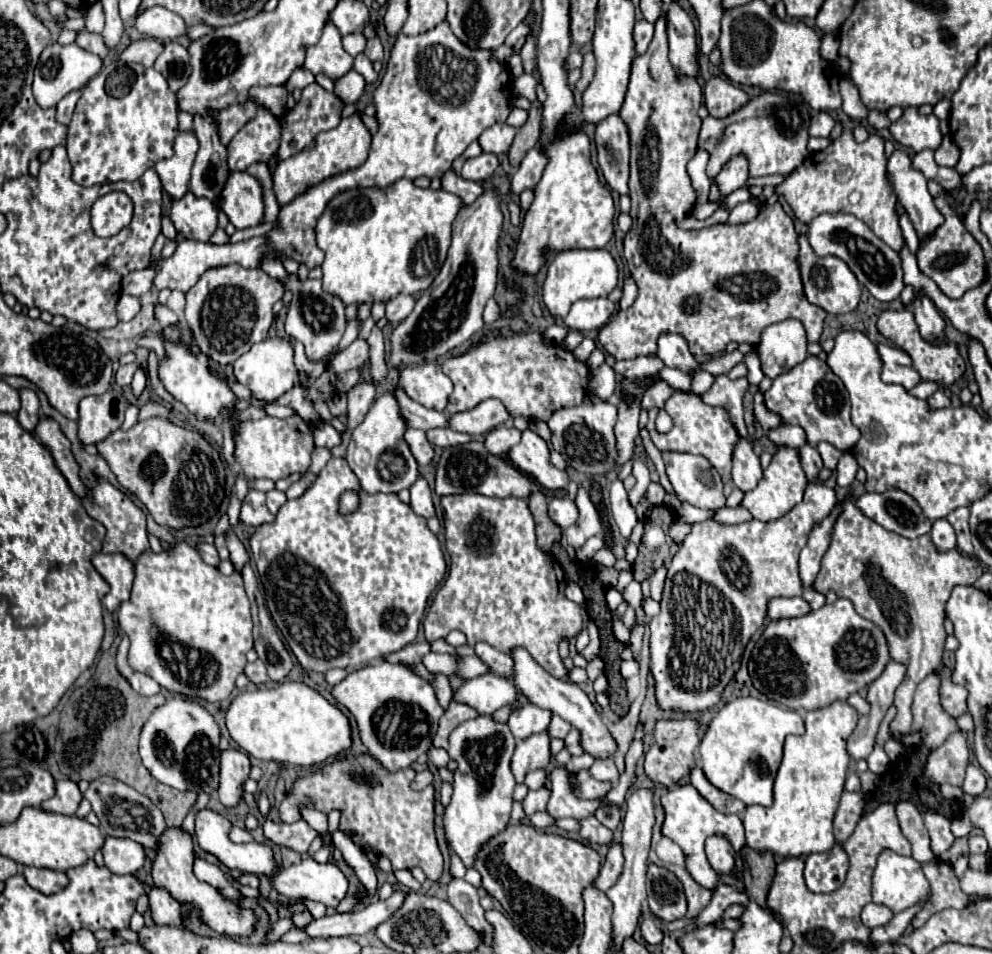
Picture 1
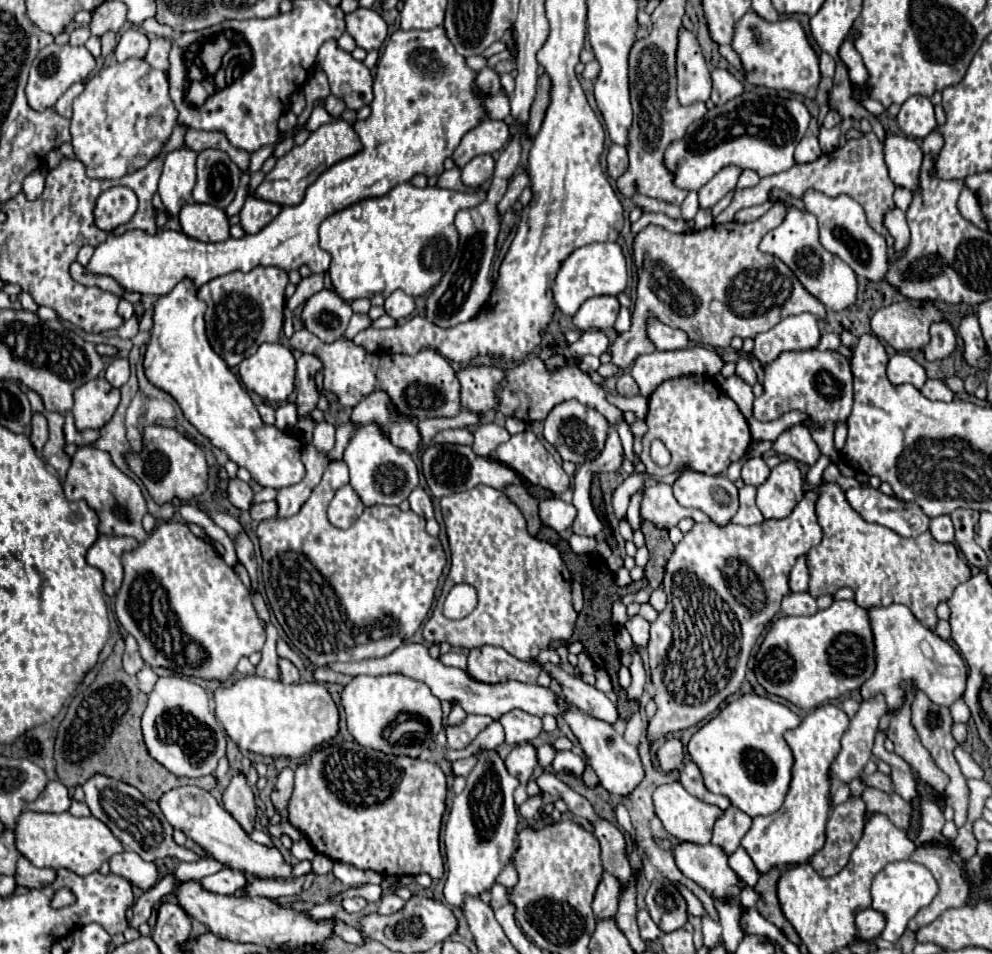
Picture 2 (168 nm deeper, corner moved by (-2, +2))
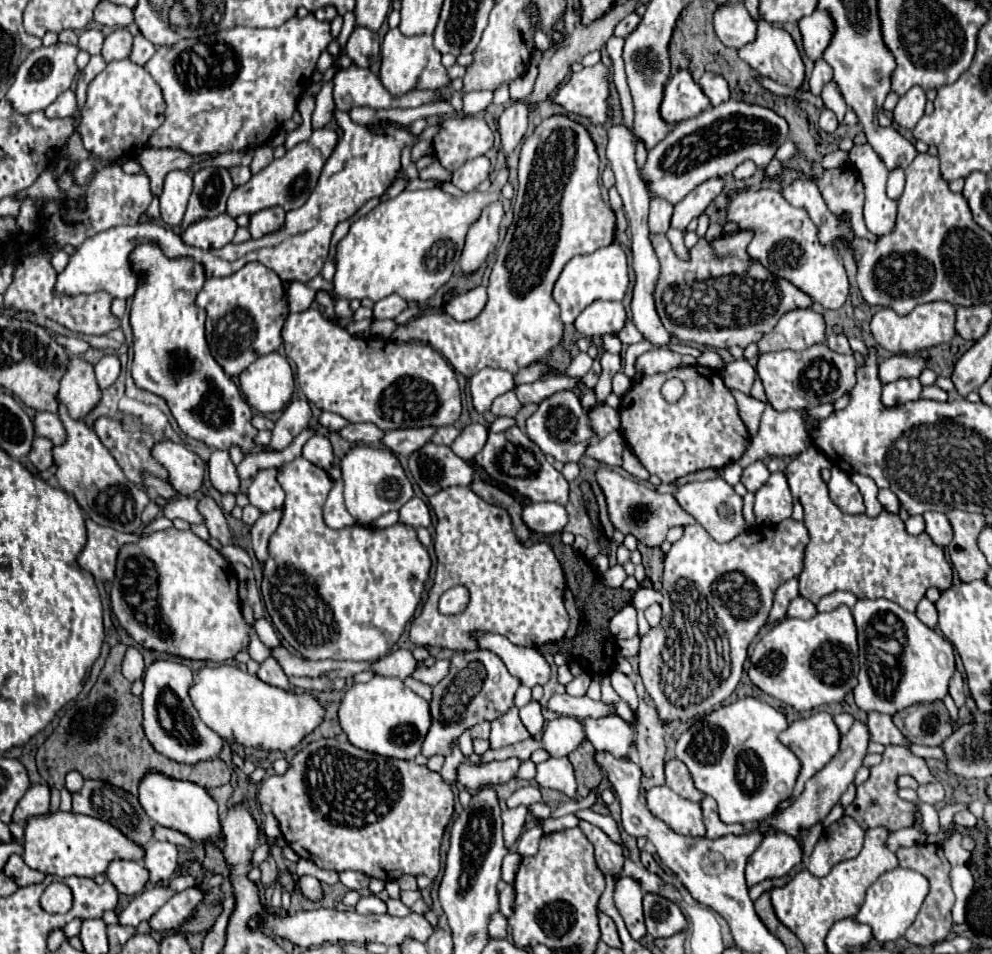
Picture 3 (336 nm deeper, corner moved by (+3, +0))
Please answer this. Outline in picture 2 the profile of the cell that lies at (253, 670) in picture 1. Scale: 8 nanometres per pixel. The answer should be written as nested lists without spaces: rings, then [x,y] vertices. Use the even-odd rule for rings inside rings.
[[[271,622],[265,624],[265,632],[267,632],[267,642],[261,650],[263,658],[257,666],[257,676],[279,680],[279,656],[275,652],[275,640],[279,638],[279,634],[277,634],[277,628]]]

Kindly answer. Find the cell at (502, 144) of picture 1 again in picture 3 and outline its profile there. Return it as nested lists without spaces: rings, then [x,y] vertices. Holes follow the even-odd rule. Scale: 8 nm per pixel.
[[[456,116],[456,118],[444,118],[440,122],[440,132],[434,136],[434,152],[440,160],[440,164],[454,172],[458,170],[466,160],[478,158],[486,154],[494,144],[494,132],[486,124],[482,116]]]

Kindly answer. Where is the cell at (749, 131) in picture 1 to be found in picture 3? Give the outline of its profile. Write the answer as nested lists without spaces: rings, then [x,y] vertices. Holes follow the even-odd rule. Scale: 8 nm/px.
[[[728,100],[716,108],[714,106],[706,108],[702,114],[698,114],[698,118],[688,118],[686,122],[680,122],[658,146],[654,146],[648,152],[648,160],[642,170],[642,178],[648,180],[648,188],[652,192],[656,192],[660,198],[664,198],[672,204],[678,204],[696,186],[700,186],[702,182],[706,182],[710,178],[730,174],[744,160],[754,160],[754,164],[758,168],[766,168],[772,162],[778,146],[782,142],[786,142],[786,138],[788,138],[788,122],[774,110],[770,110],[766,106],[754,106],[754,104],[748,104],[742,100]]]

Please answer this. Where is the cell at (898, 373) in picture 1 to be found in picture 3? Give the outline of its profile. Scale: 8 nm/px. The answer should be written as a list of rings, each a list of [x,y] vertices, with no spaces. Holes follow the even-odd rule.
[[[900,378],[898,382],[888,382],[882,392],[884,406],[902,404],[908,400],[918,400],[922,392],[922,384],[918,378]]]

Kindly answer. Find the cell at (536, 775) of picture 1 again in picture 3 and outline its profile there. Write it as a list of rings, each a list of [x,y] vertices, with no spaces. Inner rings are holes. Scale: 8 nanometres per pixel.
[[[580,820],[580,830],[586,834],[586,838],[592,842],[594,846],[594,858],[598,868],[602,870],[604,876],[612,876],[614,880],[620,878],[620,870],[624,866],[624,848],[620,844],[616,844],[614,840],[610,840],[608,834],[604,834],[598,826]]]

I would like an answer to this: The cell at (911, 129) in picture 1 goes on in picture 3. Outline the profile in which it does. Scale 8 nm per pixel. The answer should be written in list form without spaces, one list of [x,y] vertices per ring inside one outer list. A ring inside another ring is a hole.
[[[920,86],[910,88],[894,108],[894,122],[902,128],[912,130],[924,114],[924,106],[926,106],[924,90]]]

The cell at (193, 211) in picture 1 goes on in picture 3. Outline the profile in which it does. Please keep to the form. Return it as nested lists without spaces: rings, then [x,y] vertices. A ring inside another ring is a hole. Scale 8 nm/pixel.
[[[220,214],[218,218],[202,218],[192,222],[184,232],[182,240],[190,246],[208,250],[208,248],[222,248],[232,242],[236,232],[236,222],[228,214]]]

